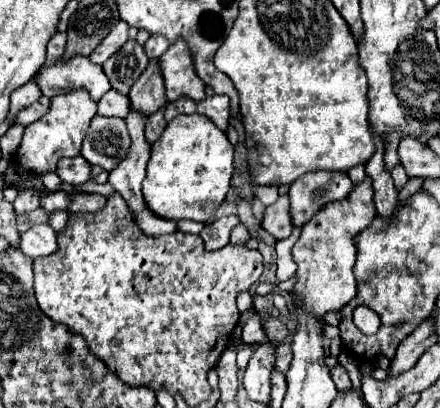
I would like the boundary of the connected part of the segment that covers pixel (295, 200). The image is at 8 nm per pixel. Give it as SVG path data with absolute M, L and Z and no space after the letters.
M309 172L291 184L291 216L295 226L309 222L327 202L343 200L353 188L347 172Z

